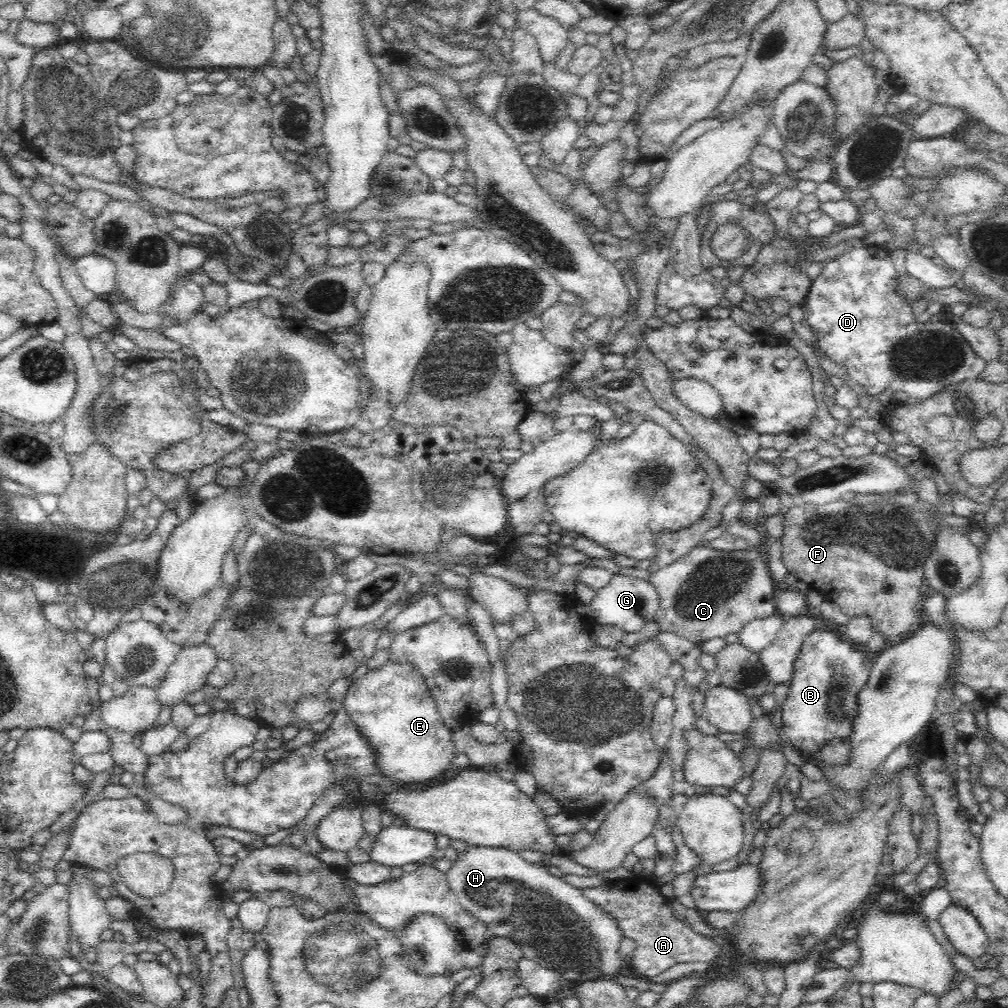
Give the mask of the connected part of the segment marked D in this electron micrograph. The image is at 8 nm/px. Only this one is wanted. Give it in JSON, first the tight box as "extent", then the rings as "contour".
{"extent":[803,246,987,404],"contour":[[[854,246],[850,252],[838,260],[826,264],[822,274],[814,283],[803,304],[803,311],[808,324],[817,336],[817,346],[821,352],[846,370],[853,382],[857,382],[871,395],[882,392],[904,392],[909,402],[922,404],[946,391],[948,387],[959,386],[967,380],[977,380],[987,362],[974,352],[962,333],[950,319],[937,319],[934,331],[932,324],[925,324],[917,319],[912,309],[912,302],[901,294],[896,287],[898,274],[885,247]]]}

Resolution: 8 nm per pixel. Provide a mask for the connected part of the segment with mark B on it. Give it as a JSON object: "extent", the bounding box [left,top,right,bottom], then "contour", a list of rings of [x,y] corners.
{"extent":[781,630,872,762],"contour":[[[816,630],[804,638],[781,713],[784,733],[808,761],[819,762],[819,753],[828,742],[850,737],[859,692],[868,683],[872,668],[864,650],[832,632]]]}

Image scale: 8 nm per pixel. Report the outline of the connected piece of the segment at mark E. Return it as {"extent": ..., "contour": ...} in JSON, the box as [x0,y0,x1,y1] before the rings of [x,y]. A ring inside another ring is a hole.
{"extent":[344,660,455,783],"contour":[[[390,660],[364,677],[357,679],[344,699],[344,706],[352,722],[359,728],[372,749],[378,753],[377,765],[384,776],[400,783],[424,782],[440,776],[455,756],[452,732],[441,719],[437,702],[420,669],[410,663]]]}

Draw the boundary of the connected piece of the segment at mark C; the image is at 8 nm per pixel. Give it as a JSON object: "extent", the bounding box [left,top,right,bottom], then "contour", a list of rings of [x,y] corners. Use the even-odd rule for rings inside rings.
{"extent":[648,545,776,648],"contour":[[[708,545],[694,547],[690,552],[662,567],[648,578],[659,597],[656,622],[659,634],[682,636],[695,648],[701,648],[714,638],[726,639],[729,634],[739,635],[748,624],[776,614],[775,582],[768,571],[766,560],[756,551],[722,552]]]}

